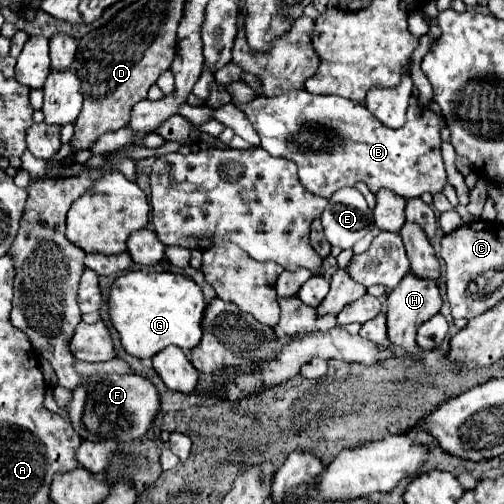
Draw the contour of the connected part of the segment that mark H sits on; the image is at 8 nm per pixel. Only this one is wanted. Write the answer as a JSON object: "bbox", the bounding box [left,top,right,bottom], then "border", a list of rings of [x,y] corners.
{"bbox":[387,274,441,362],"border":[[[407,274],[403,282],[395,290],[391,290],[387,296],[387,334],[391,344],[403,348],[407,352],[407,358],[411,358],[413,362],[421,362],[423,348],[415,340],[419,322],[429,320],[439,310],[441,310],[441,294],[435,282],[421,280],[421,278],[415,278],[413,274]]]}

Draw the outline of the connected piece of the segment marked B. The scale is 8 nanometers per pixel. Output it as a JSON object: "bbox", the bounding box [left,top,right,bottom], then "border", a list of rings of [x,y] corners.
{"bbox":[237,90,449,198],"border":[[[293,90],[291,94],[275,98],[265,98],[263,94],[259,94],[247,104],[237,104],[237,108],[241,108],[251,120],[255,132],[261,138],[261,148],[265,148],[273,156],[293,160],[299,168],[301,184],[317,196],[331,198],[343,186],[365,182],[373,194],[381,188],[389,188],[403,198],[415,198],[423,192],[439,194],[449,182],[441,158],[441,128],[447,126],[447,120],[429,108],[421,110],[419,104],[409,106],[407,124],[397,130],[383,126],[363,104],[355,100],[347,100],[341,96],[317,96],[309,94],[307,90]]]}

